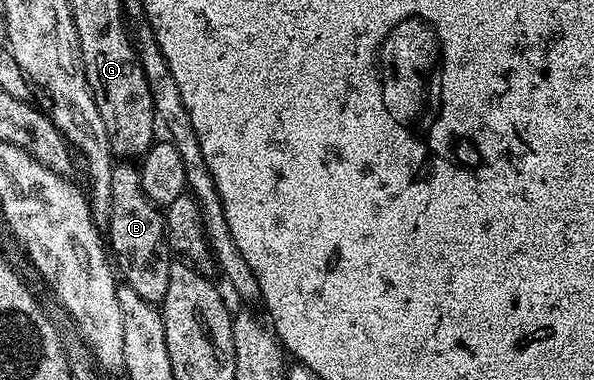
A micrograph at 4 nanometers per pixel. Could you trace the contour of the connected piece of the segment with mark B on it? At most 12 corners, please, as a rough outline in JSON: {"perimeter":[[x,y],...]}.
{"perimeter":[[140,169],[111,172],[107,246],[124,285],[167,296],[165,216]]}

